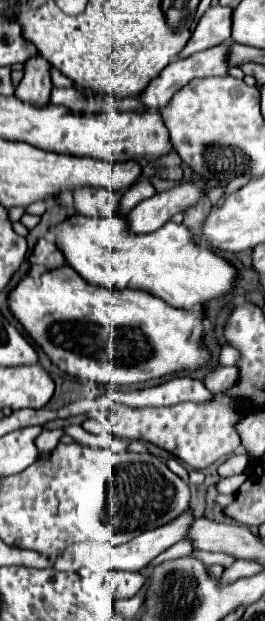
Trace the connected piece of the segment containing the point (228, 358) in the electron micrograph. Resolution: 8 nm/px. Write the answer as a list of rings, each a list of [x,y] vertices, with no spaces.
[[[223,345],[219,355],[219,363],[221,366],[231,368],[231,366],[235,366],[239,356],[240,354],[237,349],[229,345]]]

